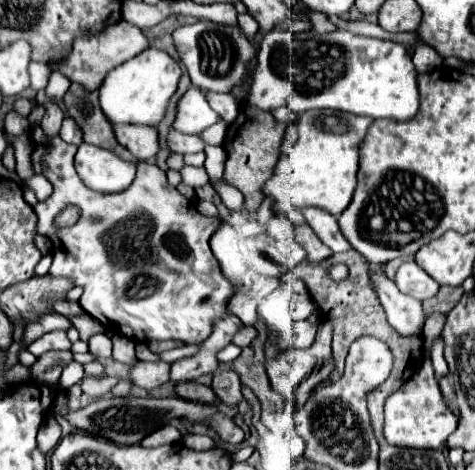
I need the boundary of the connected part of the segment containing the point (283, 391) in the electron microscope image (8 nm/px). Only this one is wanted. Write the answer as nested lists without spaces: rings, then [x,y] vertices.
[[[324,321],[318,325],[314,343],[308,349],[280,351],[276,359],[264,359],[264,367],[272,389],[278,391],[282,397],[292,399],[296,387],[316,371],[314,367],[326,363],[332,357],[330,339],[332,327]]]

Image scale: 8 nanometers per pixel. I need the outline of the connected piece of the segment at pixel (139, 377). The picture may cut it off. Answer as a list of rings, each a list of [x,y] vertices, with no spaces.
[[[138,361],[132,367],[132,381],[138,387],[154,389],[154,387],[160,387],[162,383],[166,383],[168,379],[170,379],[170,365],[164,361],[154,361],[154,363]]]

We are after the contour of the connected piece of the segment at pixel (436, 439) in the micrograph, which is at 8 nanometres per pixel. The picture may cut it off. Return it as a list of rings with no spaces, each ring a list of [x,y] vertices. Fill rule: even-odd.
[[[424,361],[420,371],[414,373],[396,393],[388,397],[384,405],[384,437],[390,445],[414,449],[440,449],[454,429],[456,415],[448,409],[440,393],[432,361]]]

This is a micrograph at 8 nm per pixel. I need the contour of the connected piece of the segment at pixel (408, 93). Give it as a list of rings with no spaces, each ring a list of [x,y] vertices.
[[[274,29],[264,35],[258,47],[258,67],[254,71],[254,83],[250,87],[248,103],[272,111],[276,107],[290,107],[296,115],[308,109],[334,109],[346,111],[354,115],[366,115],[372,119],[396,119],[408,121],[408,117],[416,115],[420,97],[416,85],[416,69],[406,49],[400,43],[360,37],[350,31],[334,31],[334,33],[292,33]]]

